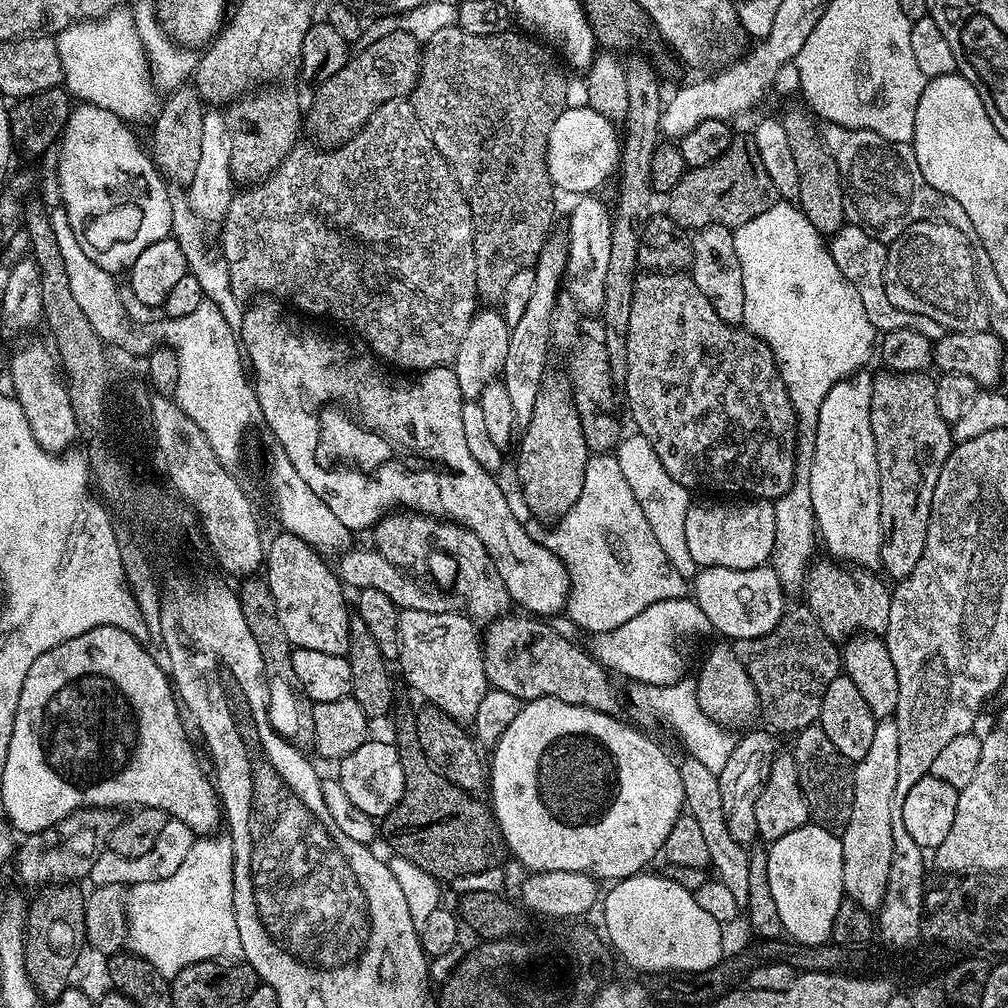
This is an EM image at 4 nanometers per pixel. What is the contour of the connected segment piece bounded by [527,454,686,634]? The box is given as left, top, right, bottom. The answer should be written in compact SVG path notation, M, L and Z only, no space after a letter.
M596 454L589 459L582 478L582 494L578 494L574 506L553 523L556 524L553 528L544 529L540 525L543 523L532 523L536 524L527 525L529 534L554 553L568 571L566 613L588 634L614 630L654 602L678 600L685 595L686 578L678 574L666 554L662 554L662 546L658 546L658 538L654 538L654 530L650 530L650 522L646 522L646 514L642 514L642 506L638 506L638 498L634 498L634 490L630 490L630 482L626 482L615 455Z

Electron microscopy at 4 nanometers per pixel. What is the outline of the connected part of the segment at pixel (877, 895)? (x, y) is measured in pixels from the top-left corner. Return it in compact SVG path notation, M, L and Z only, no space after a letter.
M877 719L874 738L866 758L854 768L854 806L842 839L842 878L847 899L869 910L879 909L884 902L886 882L890 878L890 862L894 854L894 830L890 806L894 802L894 786L898 783L898 726L895 719Z

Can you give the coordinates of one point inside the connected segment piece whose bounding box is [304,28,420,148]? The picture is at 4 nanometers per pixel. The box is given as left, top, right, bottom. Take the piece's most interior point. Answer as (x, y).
(385, 71)

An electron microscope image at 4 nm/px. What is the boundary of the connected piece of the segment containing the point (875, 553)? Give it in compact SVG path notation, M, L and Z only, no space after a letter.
M861 370L838 381L823 399L819 408L814 454L807 465L810 500L819 539L828 547L827 555L858 568L880 568L882 526L880 525L880 475L878 474L877 444L870 425L870 401L873 398L873 375Z

